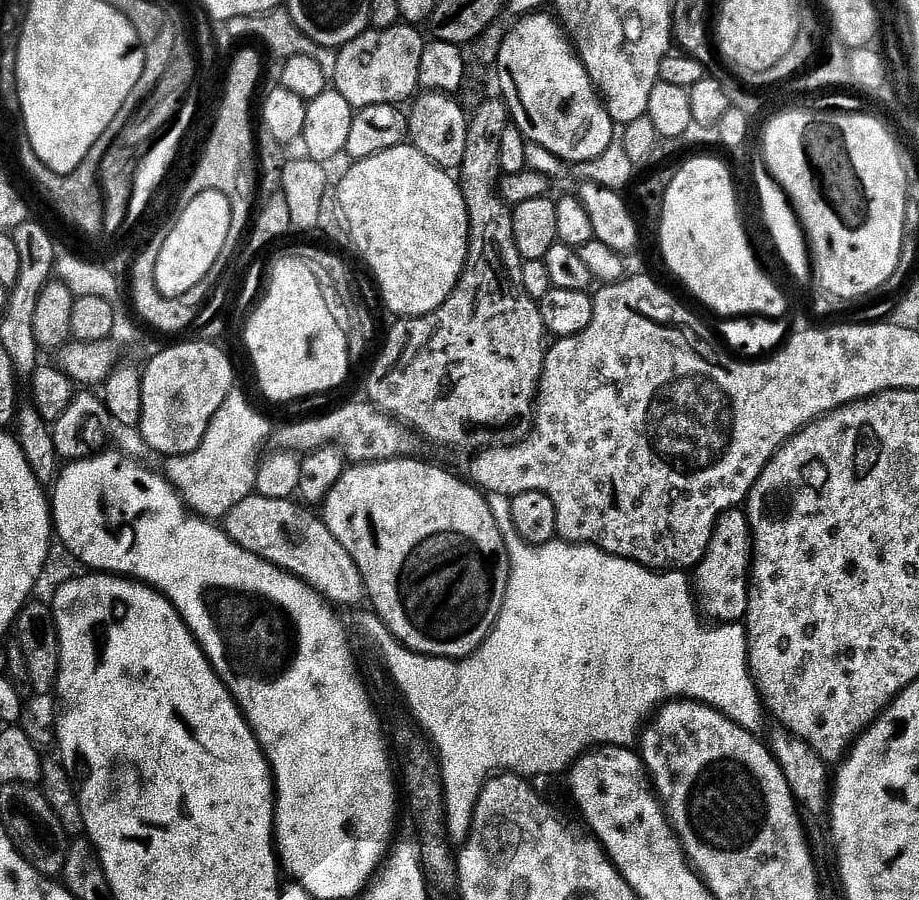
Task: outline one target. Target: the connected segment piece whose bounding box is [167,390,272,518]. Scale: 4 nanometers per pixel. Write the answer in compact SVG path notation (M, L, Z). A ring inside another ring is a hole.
M233 390L214 416L198 450L180 462L172 462L167 479L176 485L185 505L201 518L226 518L256 492L260 451L272 432L272 424L240 393Z

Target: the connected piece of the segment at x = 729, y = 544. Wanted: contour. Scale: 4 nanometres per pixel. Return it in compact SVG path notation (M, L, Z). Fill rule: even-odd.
M740 510L725 513L717 524L704 561L694 572L694 588L698 593L699 607L716 619L713 621L740 622L747 617L753 557L752 528L748 524L747 515Z

